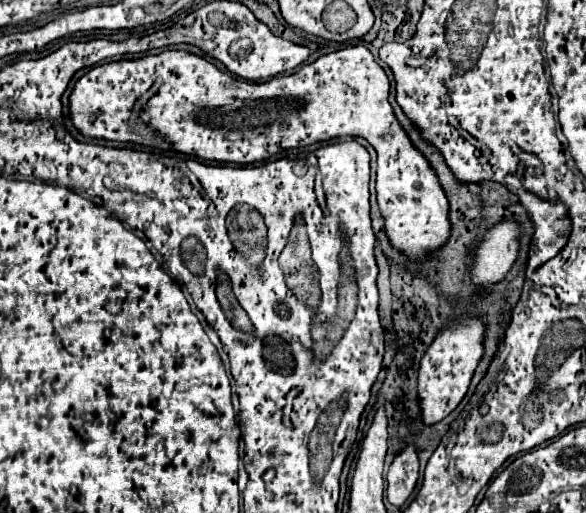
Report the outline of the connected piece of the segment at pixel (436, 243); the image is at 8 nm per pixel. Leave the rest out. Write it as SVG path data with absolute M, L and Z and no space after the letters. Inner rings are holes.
M364 45L328 53L292 75L264 83L226 75L208 59L188 51L162 51L158 55L102 63L80 77L68 97L74 127L84 137L144 143L140 135L128 131L126 121L134 101L150 89L156 77L164 79L164 75L174 75L174 83L178 83L172 87L164 83L150 99L148 127L162 141L148 145L196 155L206 161L246 165L264 161L282 149L308 147L346 135L364 137L378 153L378 207L390 245L408 261L422 265L450 239L452 223L446 193L424 153L414 147L398 123L388 101L388 75ZM380 163L388 163L386 169L380 169Z

